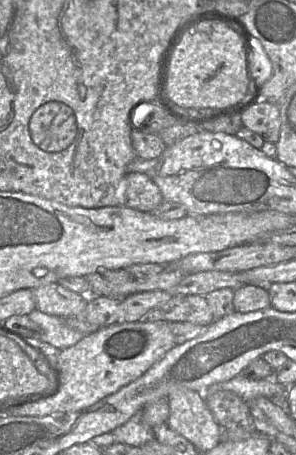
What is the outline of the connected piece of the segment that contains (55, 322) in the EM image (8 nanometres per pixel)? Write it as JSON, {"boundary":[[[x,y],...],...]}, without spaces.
{"boundary":[[[34,309],[29,318],[39,326],[39,339],[61,350],[79,342],[85,335],[71,329],[62,318]]]}

